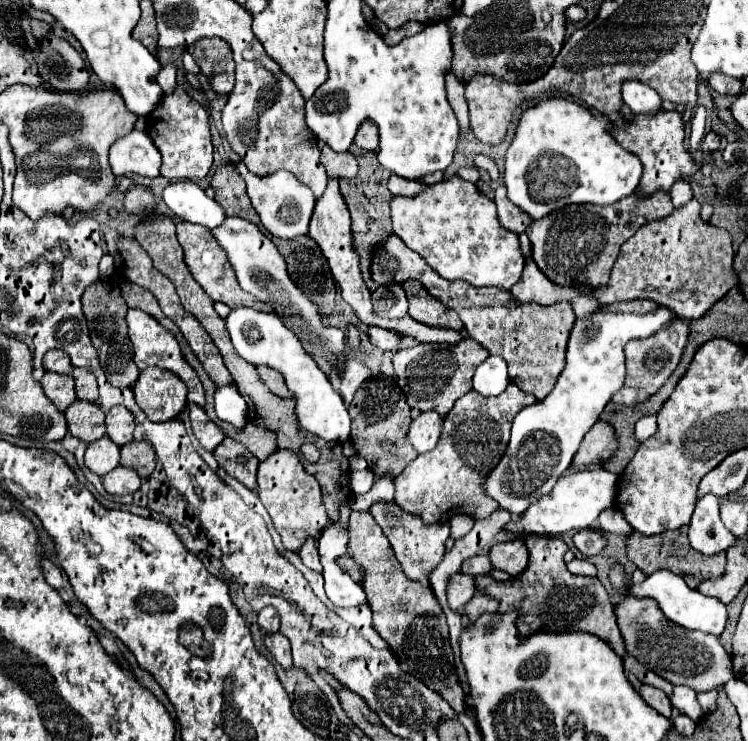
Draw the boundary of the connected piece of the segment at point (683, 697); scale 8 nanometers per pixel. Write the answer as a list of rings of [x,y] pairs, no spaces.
[[[675,685],[671,701],[679,709],[679,713],[685,713],[689,717],[703,717],[701,707],[697,703],[696,692],[691,688],[684,685]]]

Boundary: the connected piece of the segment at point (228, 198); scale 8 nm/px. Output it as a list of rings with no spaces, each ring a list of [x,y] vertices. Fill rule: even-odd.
[[[231,163],[215,169],[211,177],[211,187],[215,189],[215,201],[225,209],[227,215],[243,217],[247,221],[253,221],[257,227],[261,227],[261,221],[245,191],[243,177],[235,171]]]

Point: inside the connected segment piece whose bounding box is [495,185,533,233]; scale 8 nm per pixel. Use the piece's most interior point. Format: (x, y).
(511, 218)

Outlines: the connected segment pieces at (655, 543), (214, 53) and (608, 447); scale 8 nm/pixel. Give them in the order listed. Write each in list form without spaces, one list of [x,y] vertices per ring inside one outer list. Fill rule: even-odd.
[[[679,527],[673,531],[663,531],[657,535],[639,535],[639,531],[633,531],[627,535],[627,557],[645,573],[651,575],[657,569],[669,569],[681,577],[687,577],[685,583],[691,589],[697,589],[697,583],[709,577],[719,577],[725,571],[725,553],[719,555],[703,555],[689,547],[687,543],[687,527]]]
[[[219,37],[199,39],[187,51],[193,55],[201,73],[207,77],[217,95],[227,95],[235,83],[235,63],[227,41]]]
[[[597,421],[591,431],[586,433],[583,443],[573,459],[573,467],[603,467],[611,455],[617,451],[617,439],[615,429],[607,421]]]

